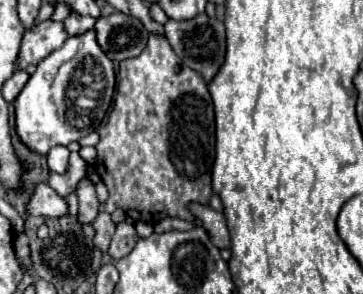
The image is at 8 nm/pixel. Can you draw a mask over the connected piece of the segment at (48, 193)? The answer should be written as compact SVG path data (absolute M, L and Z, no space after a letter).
M38 184L28 204L28 212L34 216L62 218L68 214L68 202L62 196L58 196L48 184Z

